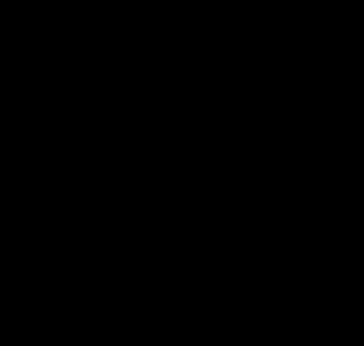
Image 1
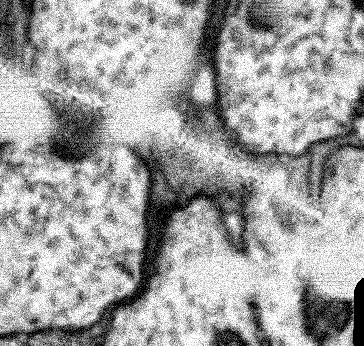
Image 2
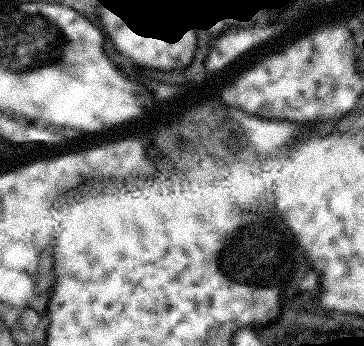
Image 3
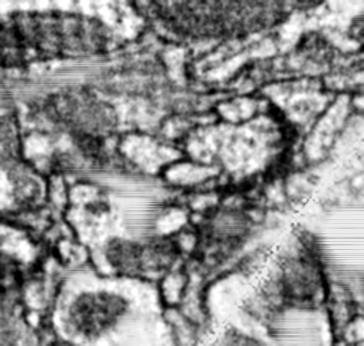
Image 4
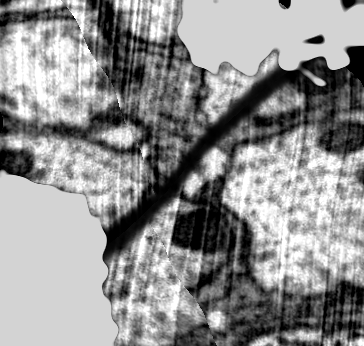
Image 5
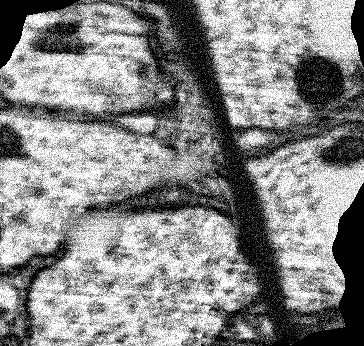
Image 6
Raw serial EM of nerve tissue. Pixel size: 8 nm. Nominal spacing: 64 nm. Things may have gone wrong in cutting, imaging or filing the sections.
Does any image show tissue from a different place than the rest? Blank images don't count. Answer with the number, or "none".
4

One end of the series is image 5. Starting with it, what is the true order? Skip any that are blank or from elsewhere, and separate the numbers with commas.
5, 6, 2, 3

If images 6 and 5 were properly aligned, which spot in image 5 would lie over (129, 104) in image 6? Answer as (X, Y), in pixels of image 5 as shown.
(115, 120)

